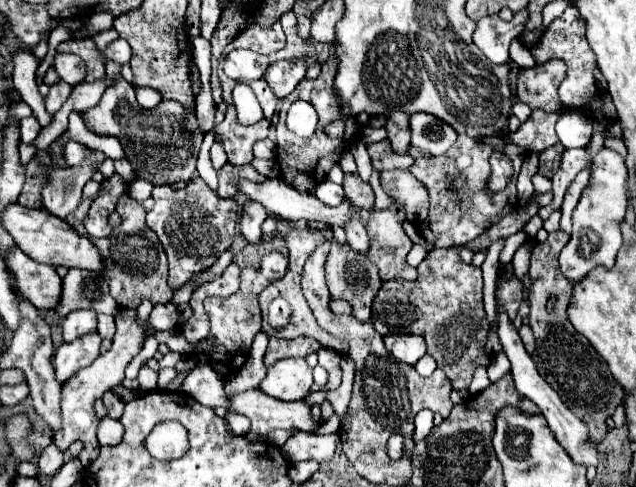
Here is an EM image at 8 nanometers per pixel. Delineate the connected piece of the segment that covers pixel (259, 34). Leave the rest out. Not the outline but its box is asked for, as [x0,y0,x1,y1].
[224,21,286,51]

